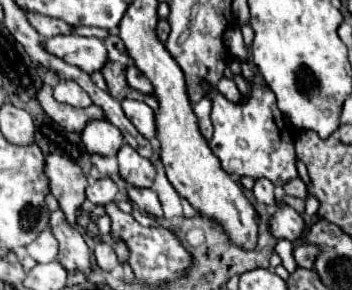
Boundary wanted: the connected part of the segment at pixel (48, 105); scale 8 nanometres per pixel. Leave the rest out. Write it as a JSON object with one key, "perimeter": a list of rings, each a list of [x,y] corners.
{"perimeter":[[[46,84],[38,92],[38,102],[44,108],[44,112],[68,132],[82,132],[88,122],[106,118],[104,110],[100,106],[94,106],[94,104],[88,108],[74,108],[70,104],[56,102],[52,96],[52,88]]]}

